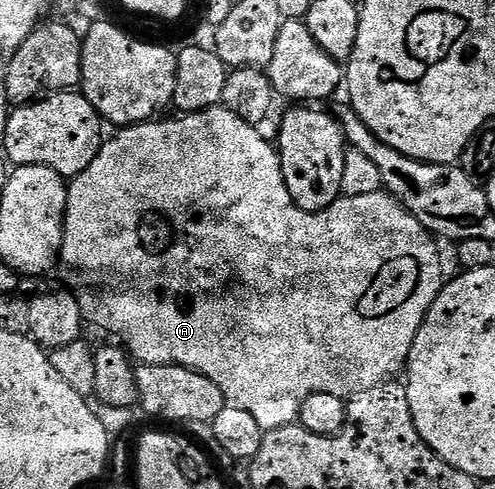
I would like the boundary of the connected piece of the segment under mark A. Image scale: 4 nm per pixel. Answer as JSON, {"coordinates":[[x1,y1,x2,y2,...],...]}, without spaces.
{"coordinates":[[220,105,210,107,208,111,198,111,195,115,184,114,179,119,167,119,164,123,160,121,148,121,146,123,137,123,133,127,124,127,118,133,106,140,103,148,97,153,97,157,93,157,93,165,89,165,89,169,85,169,85,173,75,176,70,180,67,189,67,216,65,217,65,225,63,226,63,253,61,256,62,266,68,267,69,270,75,271,75,283,78,294,85,297,83,303,83,313,88,324,96,323,99,327,104,327,107,331,112,331,116,335,116,340,122,341,128,352,140,364,156,367,157,365,165,365,170,367,188,367,190,371,199,371,205,377,209,377,223,394,224,400,230,406,237,409,245,409,245,413,250,413,256,419,257,425,261,425,264,432,276,431,278,427,292,426,298,420,301,409,305,405,305,401,309,397,313,397,317,393,333,393,337,398,347,401,352,395,361,393,365,389,373,389,379,383,388,382,392,377,404,370,407,366,407,358,413,349,413,341,417,337,417,333,421,329,421,325,425,321,425,317,429,313,429,309,433,305,433,301,437,301,437,297,441,293,445,282,445,274,443,275,443,259,439,256,440,244,433,238,431,232,426,231,421,225,421,221,417,221,417,217,413,217,399,204,394,197,388,195,386,190,377,193,365,193,364,195,343,195,335,200,333,205,329,205,323,211,306,211,301,209,293,201,293,197,289,193,289,189,285,185,285,173,281,169,281,161,275,143,270,143,261,137,261,133,257,131,254,123,247,123,237,113,228,111,227,108]]}

